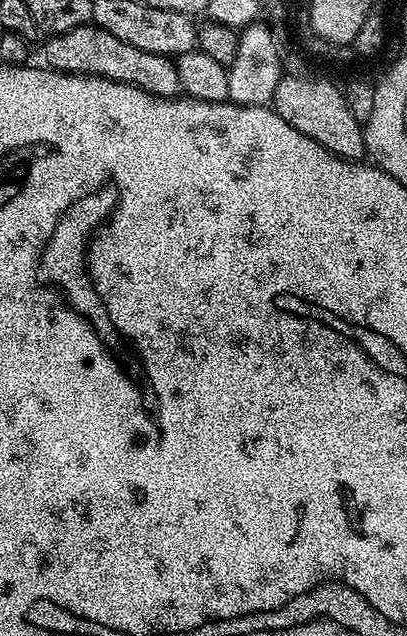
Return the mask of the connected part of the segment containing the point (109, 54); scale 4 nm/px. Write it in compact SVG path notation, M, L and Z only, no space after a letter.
M94 23L82 24L68 32L59 32L46 37L43 44L43 56L46 67L56 72L68 72L74 76L100 76L106 80L116 80L122 84L132 84L134 88L145 90L151 96L165 96L175 98L183 92L181 78L179 77L178 63L172 57L150 53L137 49L119 38L115 38L108 30L101 29Z

